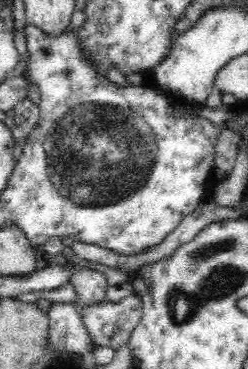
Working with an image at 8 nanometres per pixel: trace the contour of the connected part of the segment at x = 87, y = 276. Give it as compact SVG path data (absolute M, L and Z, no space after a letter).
M75 264L72 269L70 283L73 284L77 292L77 308L81 312L81 307L101 303L105 301L107 290L107 278L105 274L96 272L95 269L87 268L87 265Z

